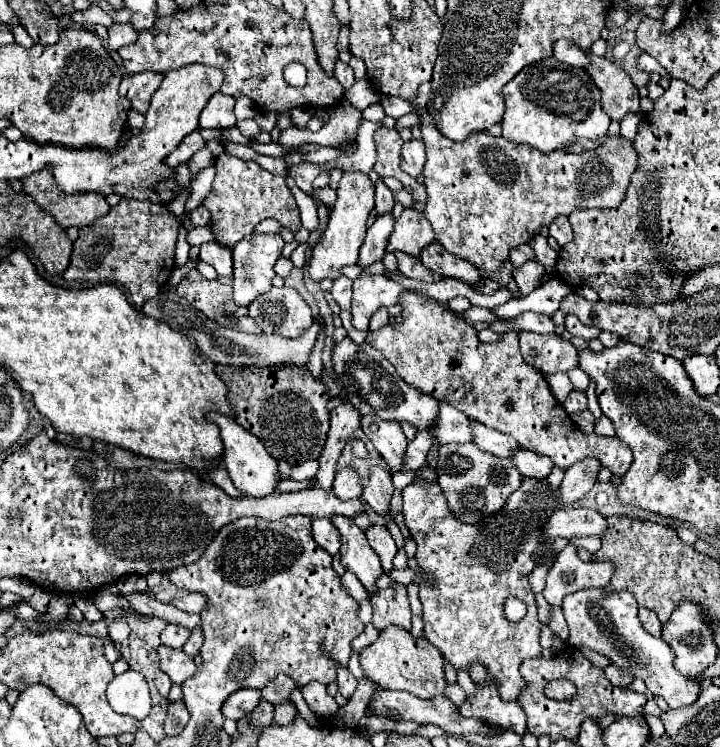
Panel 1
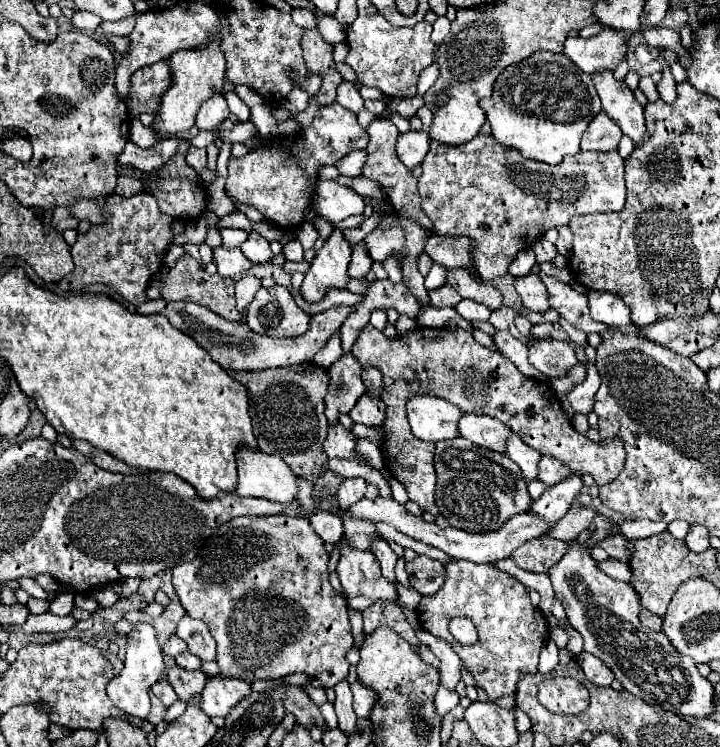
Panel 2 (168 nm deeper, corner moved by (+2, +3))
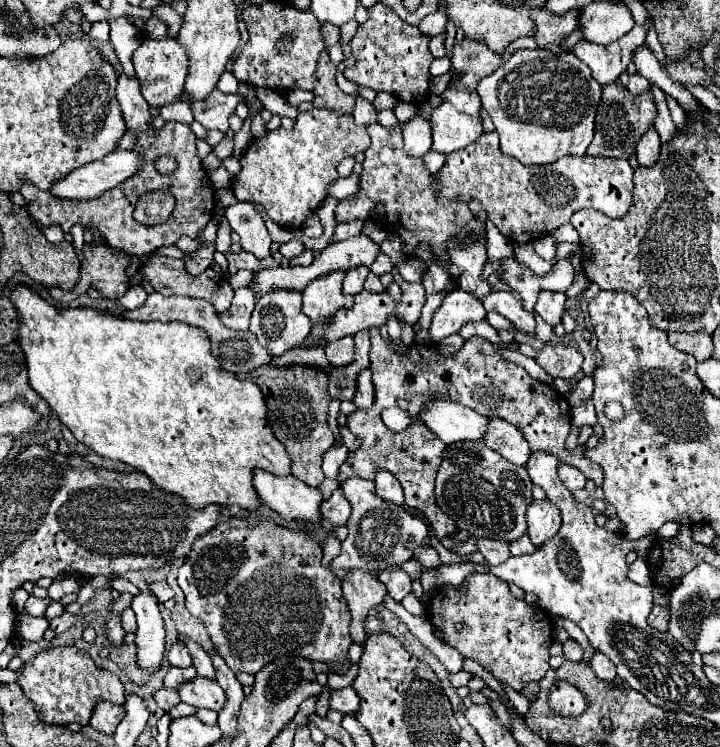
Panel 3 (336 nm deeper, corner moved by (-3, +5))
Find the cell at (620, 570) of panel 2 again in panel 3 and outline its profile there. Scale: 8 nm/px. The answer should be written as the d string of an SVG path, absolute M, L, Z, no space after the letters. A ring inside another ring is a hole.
M637 559L635 563L629 565L629 579L639 583L639 585L645 585L645 587L653 587L655 581L651 577L651 571L649 571L649 565L645 559Z

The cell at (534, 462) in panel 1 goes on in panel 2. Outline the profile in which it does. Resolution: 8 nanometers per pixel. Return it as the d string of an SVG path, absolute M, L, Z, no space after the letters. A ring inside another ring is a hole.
M542 455L540 457L540 467L538 467L538 479L544 481L548 487L556 485L558 481L562 481L566 475L570 475L572 471L560 463L558 459L550 457L550 455Z

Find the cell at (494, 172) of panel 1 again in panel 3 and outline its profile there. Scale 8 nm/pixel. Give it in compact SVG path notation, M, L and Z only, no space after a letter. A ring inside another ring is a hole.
M495 131L483 133L473 145L447 155L447 163L437 177L441 177L435 185L441 201L469 203L477 197L509 243L531 243L569 223L571 215L585 207L619 219L627 213L633 197L633 169L627 159L567 155L551 165L525 167L501 153Z

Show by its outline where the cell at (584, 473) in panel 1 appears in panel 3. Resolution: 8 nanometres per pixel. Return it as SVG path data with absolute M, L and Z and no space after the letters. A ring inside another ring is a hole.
M549 499L533 501L527 509L527 525L527 533L533 545L545 545L545 541L549 541L561 527L561 515L557 505L553 505Z

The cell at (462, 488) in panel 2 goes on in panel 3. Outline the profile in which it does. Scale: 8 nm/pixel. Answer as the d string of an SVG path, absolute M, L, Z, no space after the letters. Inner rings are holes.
M457 441L443 451L435 495L437 505L457 523L457 529L469 531L475 537L511 543L527 531L525 511L533 501L527 469L509 463L481 441Z

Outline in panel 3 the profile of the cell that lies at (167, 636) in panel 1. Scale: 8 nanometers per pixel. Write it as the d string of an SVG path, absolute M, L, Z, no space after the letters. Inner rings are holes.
M177 641L177 643L171 647L171 651L169 651L169 663L171 663L173 667L189 667L189 665L193 665L187 647L185 647L181 641Z

